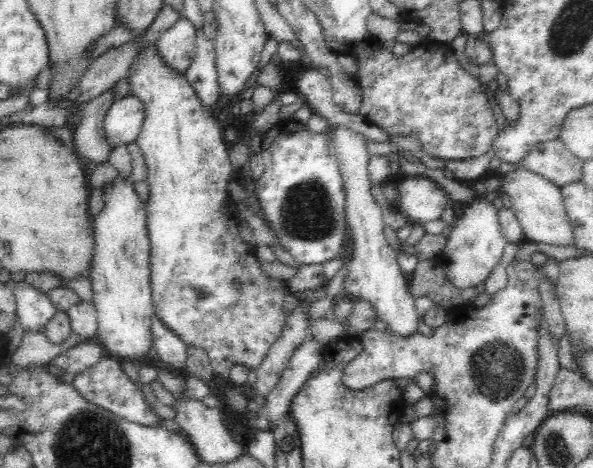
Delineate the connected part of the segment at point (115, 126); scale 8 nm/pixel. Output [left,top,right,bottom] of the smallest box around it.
[102,95,144,146]

